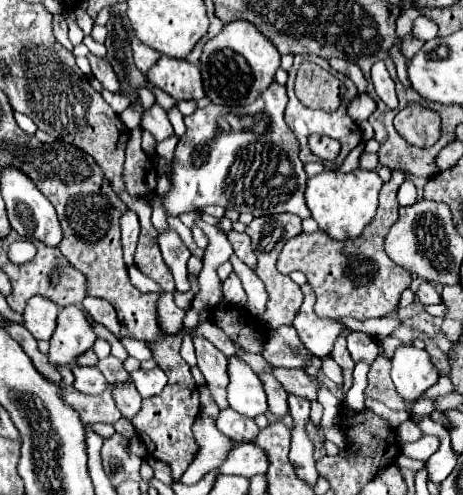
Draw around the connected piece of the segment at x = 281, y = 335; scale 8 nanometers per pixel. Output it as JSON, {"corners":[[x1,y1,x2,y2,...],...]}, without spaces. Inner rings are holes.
{"corners":[[281,325,267,341,263,357,275,367,305,367,315,355,303,349,303,341,299,341,293,325]]}

